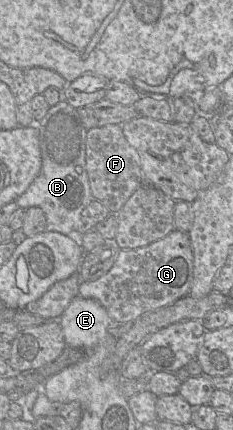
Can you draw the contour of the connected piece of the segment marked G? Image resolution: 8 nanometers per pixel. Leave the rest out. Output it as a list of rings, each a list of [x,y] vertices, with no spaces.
[[[174,229],[147,246],[121,249],[111,269],[100,278],[81,282],[78,296],[99,302],[113,323],[133,323],[142,314],[189,294],[194,272],[194,257],[189,234]]]

